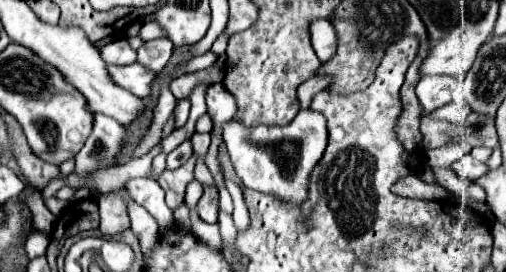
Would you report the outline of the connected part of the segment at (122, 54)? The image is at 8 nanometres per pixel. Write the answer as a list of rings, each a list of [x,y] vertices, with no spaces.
[[[117,39],[101,49],[101,57],[107,65],[131,65],[137,61],[137,51],[129,47],[127,39]]]

